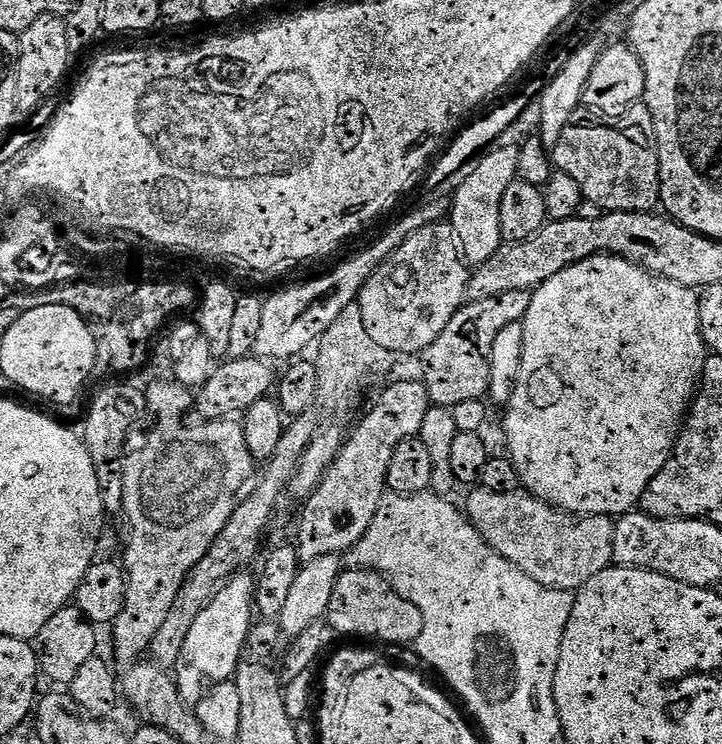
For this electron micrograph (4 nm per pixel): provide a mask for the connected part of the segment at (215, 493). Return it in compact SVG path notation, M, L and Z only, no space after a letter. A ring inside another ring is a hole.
M239 419L209 420L203 427L180 428L180 424L164 424L160 432L146 438L144 449L133 451L127 459L128 509L122 512L128 520L128 545L124 548L122 567L126 577L124 605L116 623L111 625L112 644L116 647L116 660L131 666L151 649L154 634L170 615L170 606L178 598L178 590L186 578L206 558L214 538L222 534L222 526L230 522L230 514L254 494L258 483L258 462L246 446L246 434Z

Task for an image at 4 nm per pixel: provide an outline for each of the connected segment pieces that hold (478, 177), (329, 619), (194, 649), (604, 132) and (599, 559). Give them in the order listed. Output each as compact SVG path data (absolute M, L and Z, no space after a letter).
M516 144L498 147L485 151L471 165L472 173L461 182L456 197L450 200L450 223L456 233L456 241L464 260L472 266L494 258L494 254L499 250L502 243L502 198L510 184L518 178L519 147Z
M348 568L341 571L334 586L326 615L326 624L344 636L361 636L361 641L381 640L384 644L415 645L422 634L422 610L404 600L392 589L392 583L371 568Z
M241 570L231 576L212 595L202 614L194 618L194 626L190 626L190 634L186 634L182 654L178 654L178 662L174 666L174 679L178 694L189 706L195 706L203 699L206 686L231 681L235 677L236 668L246 652L248 632L254 623L257 577L250 573Z
M647 110L640 112L631 113L632 124L625 128L619 128L620 124L616 122L605 123L605 128L596 128L592 120L577 119L562 130L555 148L551 149L555 171L570 174L570 178L578 182L585 201L589 205L597 204L600 207L597 209L604 212L652 212L660 204L660 163L654 122Z
M482 487L473 489L468 498L464 512L480 536L495 552L512 565L518 566L524 574L529 574L536 582L548 588L576 592L592 577L613 563L613 530L615 523L607 516L582 516L577 513L564 512L550 507L536 496L523 491L510 494L497 494Z

